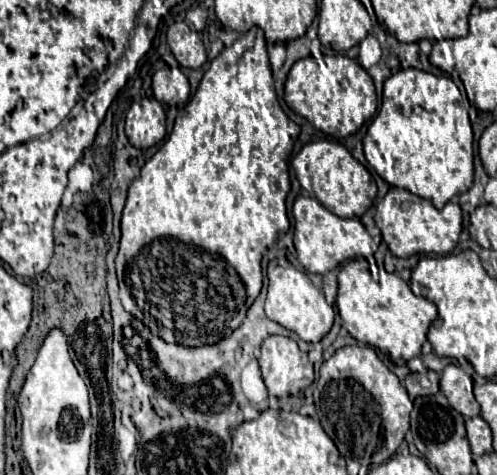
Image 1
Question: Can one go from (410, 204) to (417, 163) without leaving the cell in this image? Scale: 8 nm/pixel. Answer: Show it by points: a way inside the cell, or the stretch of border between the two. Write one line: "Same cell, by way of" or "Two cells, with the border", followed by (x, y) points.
Two cells, with the border (391, 187), (407, 189), (413, 195), (428, 199), (440, 210), (453, 200)

